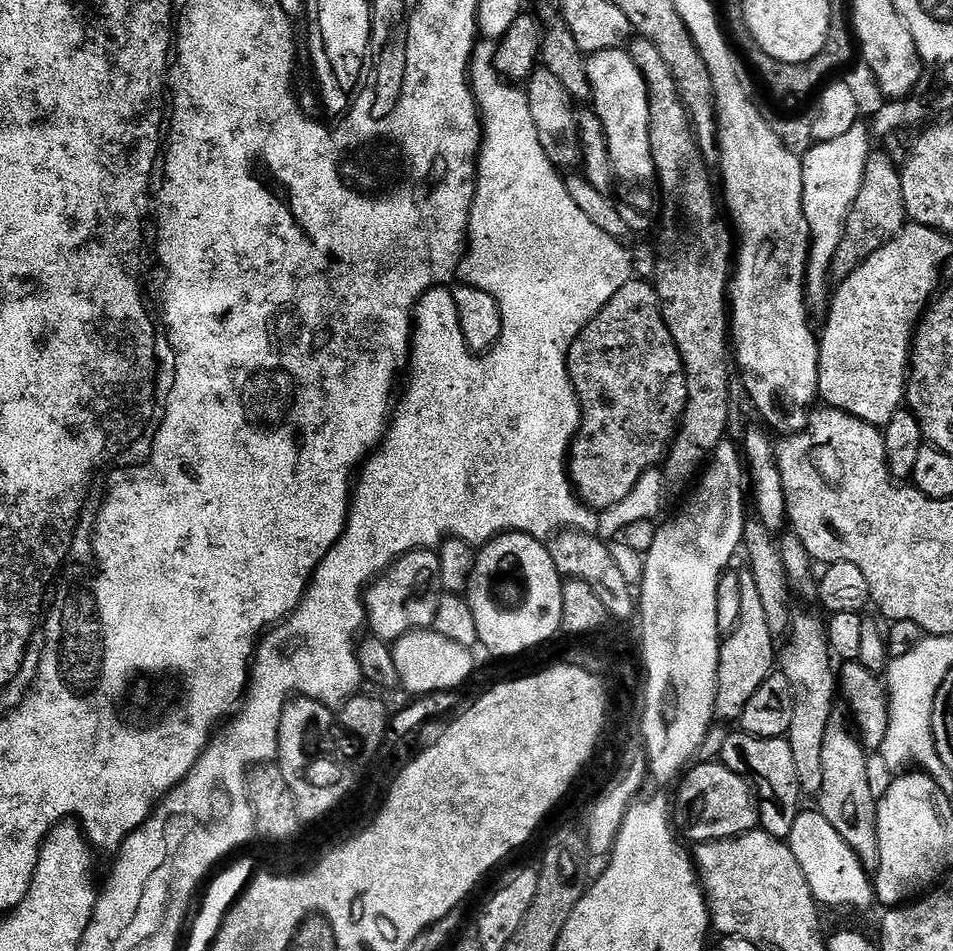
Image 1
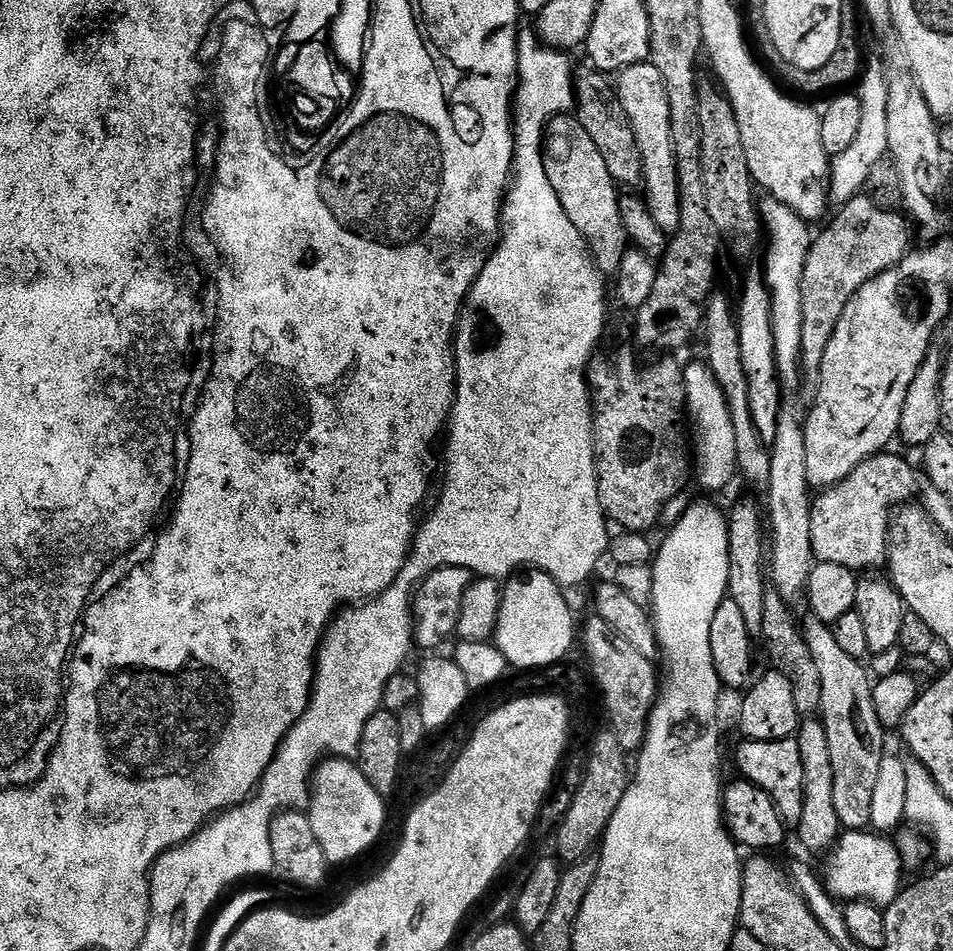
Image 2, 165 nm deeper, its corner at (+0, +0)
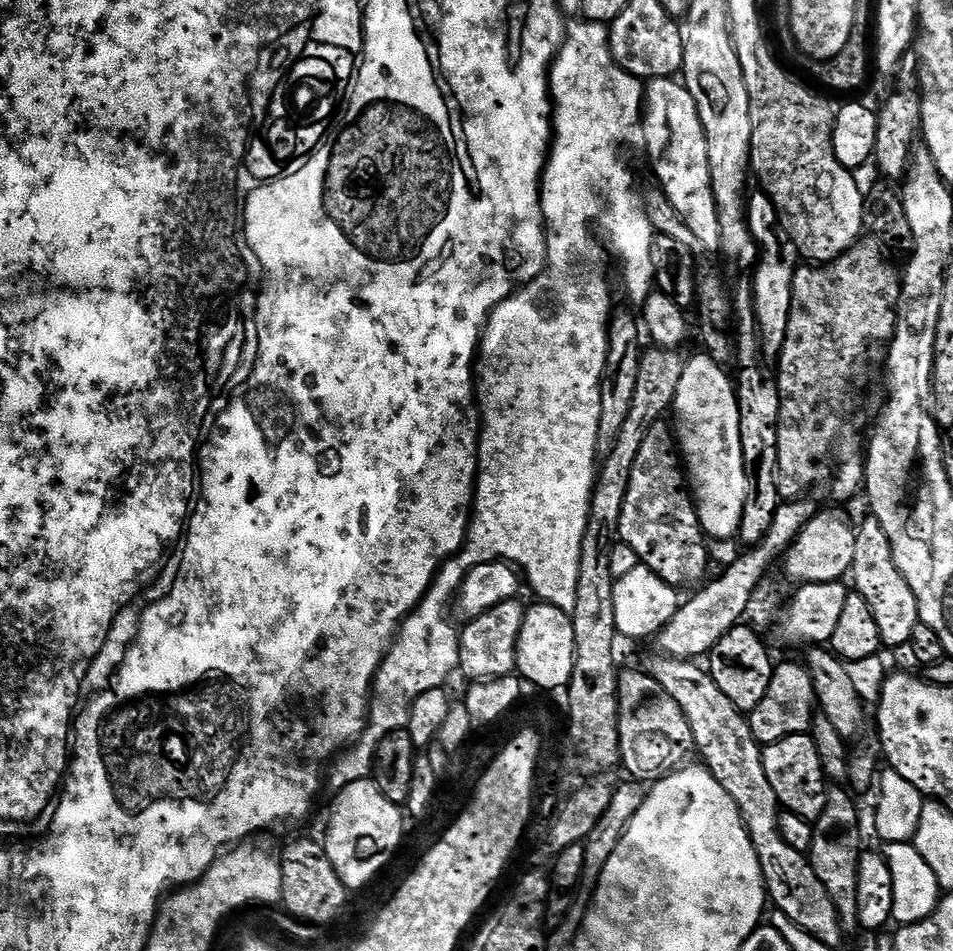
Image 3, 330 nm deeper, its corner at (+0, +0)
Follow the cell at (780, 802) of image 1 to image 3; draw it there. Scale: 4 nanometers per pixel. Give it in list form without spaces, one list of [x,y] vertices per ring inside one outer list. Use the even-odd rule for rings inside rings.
[[[811,735],[787,736],[763,749],[766,778],[778,794],[781,809],[793,812],[803,820],[815,822],[822,814],[828,797],[829,781],[824,778],[822,762],[818,759],[818,750]]]

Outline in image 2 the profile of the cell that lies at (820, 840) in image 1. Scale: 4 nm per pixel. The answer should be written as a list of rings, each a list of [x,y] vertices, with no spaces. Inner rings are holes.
[[[848,830],[827,853],[828,865],[822,871],[824,887],[837,901],[867,900],[885,910],[902,889],[902,865],[895,843],[887,835],[872,830]]]

